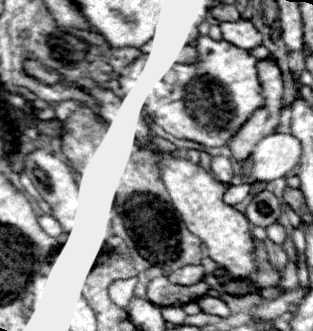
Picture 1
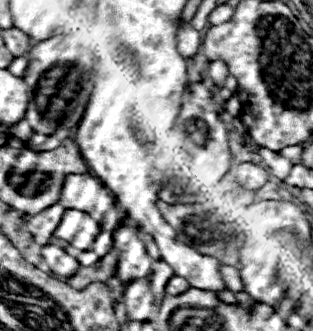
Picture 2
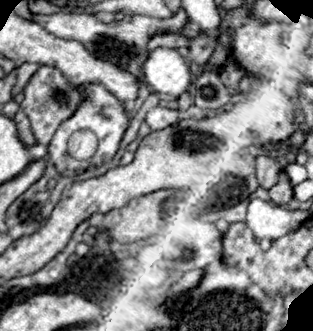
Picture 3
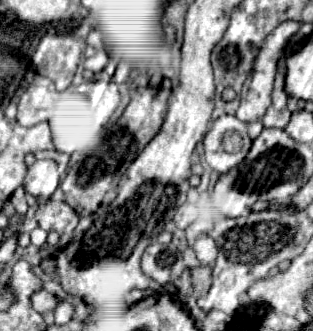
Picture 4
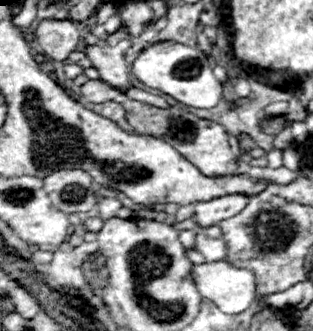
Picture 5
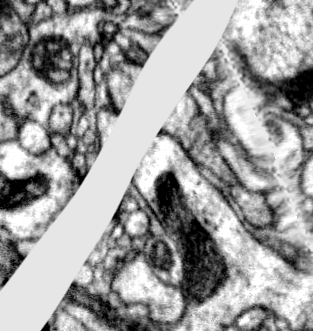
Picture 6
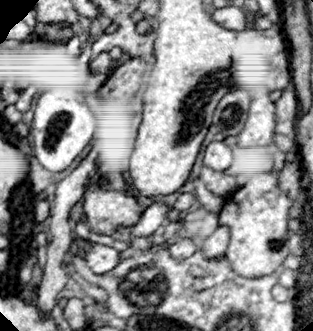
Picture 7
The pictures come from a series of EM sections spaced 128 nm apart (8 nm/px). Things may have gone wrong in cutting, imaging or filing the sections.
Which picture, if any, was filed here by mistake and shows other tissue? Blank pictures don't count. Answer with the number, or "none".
2

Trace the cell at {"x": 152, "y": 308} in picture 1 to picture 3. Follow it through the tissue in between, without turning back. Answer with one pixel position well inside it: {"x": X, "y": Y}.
{"x": 265, "y": 218}

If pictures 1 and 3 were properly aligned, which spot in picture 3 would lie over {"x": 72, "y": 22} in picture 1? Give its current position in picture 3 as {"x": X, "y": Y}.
{"x": 1, "y": 208}

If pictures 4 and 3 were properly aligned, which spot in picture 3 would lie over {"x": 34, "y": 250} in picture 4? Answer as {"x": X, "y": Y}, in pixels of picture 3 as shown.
{"x": 308, "y": 169}

